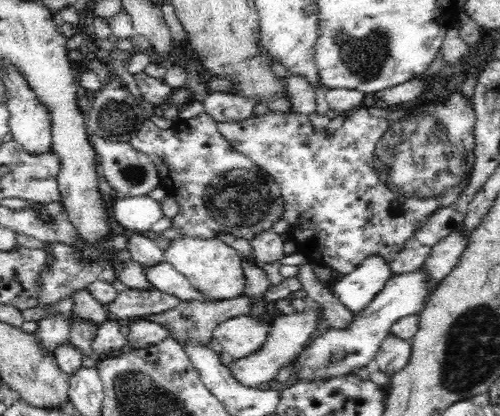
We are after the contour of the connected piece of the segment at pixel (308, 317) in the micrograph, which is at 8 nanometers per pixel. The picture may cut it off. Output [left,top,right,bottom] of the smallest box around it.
[228,307,324,387]

